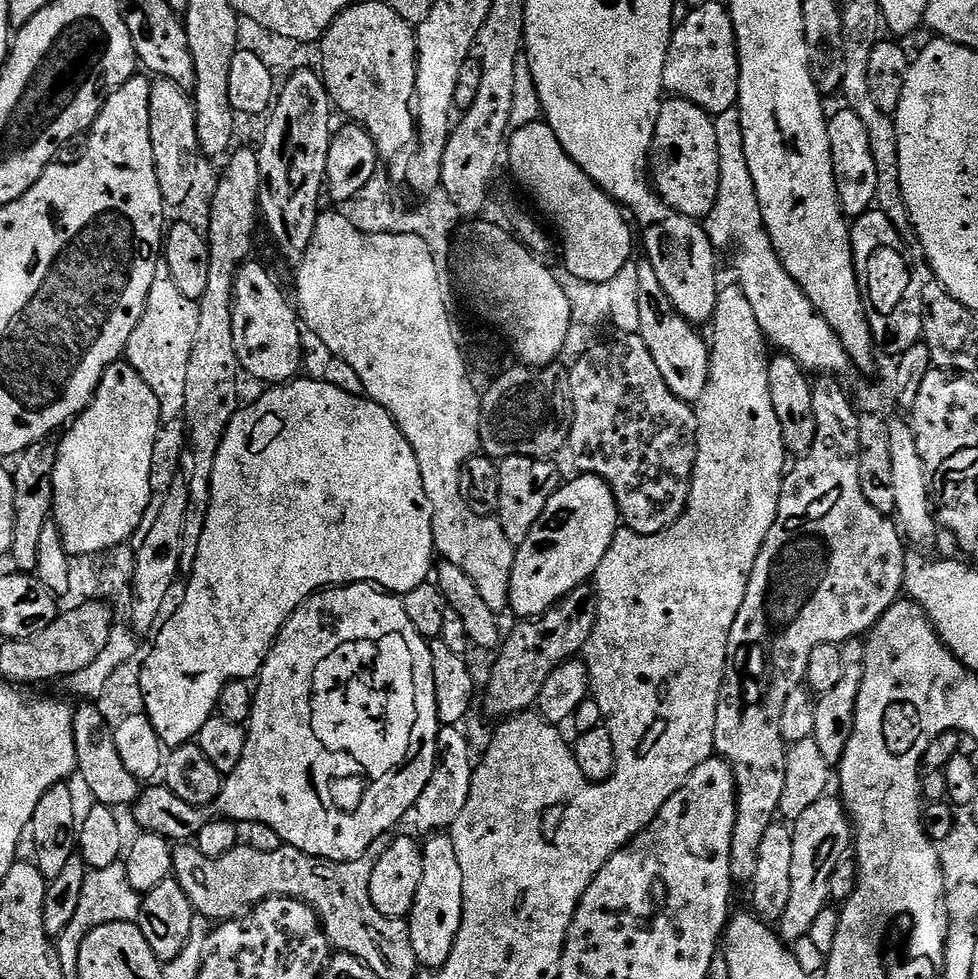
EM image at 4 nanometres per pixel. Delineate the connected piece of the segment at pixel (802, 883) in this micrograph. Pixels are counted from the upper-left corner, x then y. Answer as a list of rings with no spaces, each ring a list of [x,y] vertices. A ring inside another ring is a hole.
[[[835,795],[832,796],[820,796],[791,825],[794,854],[790,865],[790,902],[786,906],[786,914],[782,914],[778,922],[778,935],[789,946],[807,936],[818,914],[829,907],[831,875],[854,848],[854,829],[848,811]]]

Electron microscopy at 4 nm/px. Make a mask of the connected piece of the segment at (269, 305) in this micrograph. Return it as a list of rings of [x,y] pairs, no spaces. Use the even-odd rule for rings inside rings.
[[[249,262],[237,272],[232,302],[234,346],[241,369],[256,380],[265,380],[268,386],[287,384],[302,372],[302,321],[293,301],[289,297],[288,300],[276,285],[275,278],[262,265]]]

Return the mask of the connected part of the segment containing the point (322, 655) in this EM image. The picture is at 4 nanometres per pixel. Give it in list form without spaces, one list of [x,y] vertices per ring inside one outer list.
[[[346,584],[325,588],[323,592],[315,592],[298,610],[294,610],[294,614],[284,623],[280,637],[270,650],[254,688],[252,716],[246,723],[248,737],[246,750],[242,750],[242,762],[238,762],[238,770],[227,773],[220,797],[209,804],[205,811],[190,806],[190,802],[182,802],[182,798],[178,798],[178,794],[174,794],[166,786],[148,786],[141,791],[135,804],[131,805],[130,813],[132,812],[133,818],[136,819],[141,833],[153,832],[169,842],[195,841],[202,826],[206,826],[209,820],[223,818],[244,826],[264,823],[281,836],[287,847],[317,856],[319,860],[356,860],[366,854],[368,847],[379,836],[388,836],[391,828],[415,809],[418,798],[423,790],[426,790],[426,783],[430,782],[430,774],[434,774],[436,739],[441,727],[434,698],[432,650],[429,641],[420,636],[418,630],[414,630],[414,622],[410,622],[406,615],[403,599],[399,595],[384,591],[383,588],[377,588],[374,584]]]

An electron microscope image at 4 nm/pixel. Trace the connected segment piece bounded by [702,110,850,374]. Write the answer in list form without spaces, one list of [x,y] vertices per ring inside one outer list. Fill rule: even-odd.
[[[739,111],[722,112],[715,117],[718,138],[718,170],[720,185],[718,198],[712,212],[703,221],[713,249],[733,248],[736,251],[736,268],[740,271],[738,283],[750,298],[750,307],[762,326],[764,339],[773,349],[785,356],[793,356],[804,369],[815,374],[840,374],[850,368],[848,352],[842,346],[838,334],[822,318],[822,314],[806,298],[790,274],[782,266],[772,245],[770,234],[764,225],[758,194],[754,190],[754,178],[750,175],[750,162],[746,162],[746,146],[742,138],[742,122]]]

